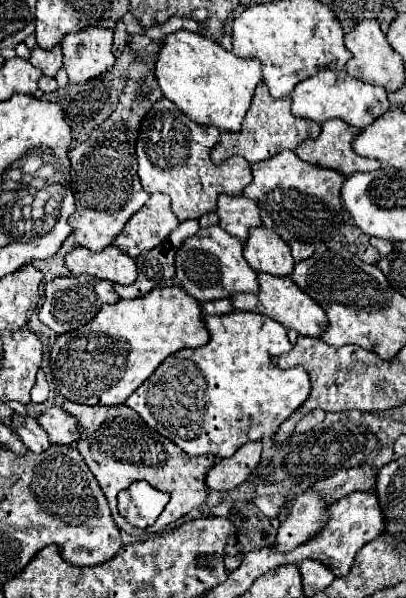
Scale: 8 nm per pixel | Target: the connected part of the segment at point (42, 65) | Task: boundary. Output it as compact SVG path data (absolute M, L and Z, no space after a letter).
M57 44L51 50L43 50L43 48L33 48L31 50L31 58L29 62L35 64L35 68L39 68L45 76L55 76L57 70L63 66L63 54L61 54L61 46Z

